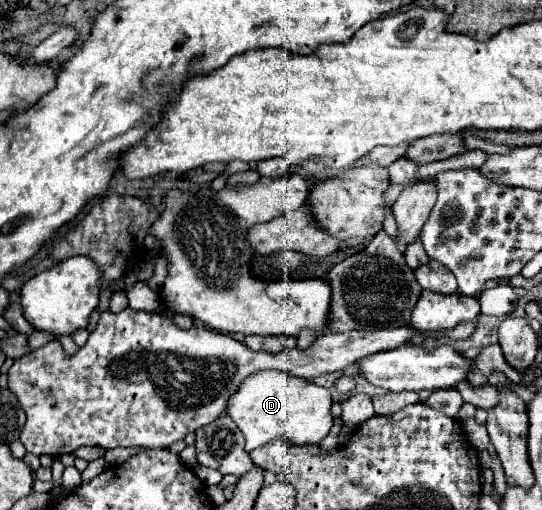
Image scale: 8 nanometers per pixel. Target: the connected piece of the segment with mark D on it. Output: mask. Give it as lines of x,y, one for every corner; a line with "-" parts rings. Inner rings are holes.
261,371
247,377
239,391
229,399
227,415
245,435
245,451
263,447
265,443
271,443
279,437
287,437
287,443
291,447
319,445
319,441
327,437
333,425
331,391
287,373

